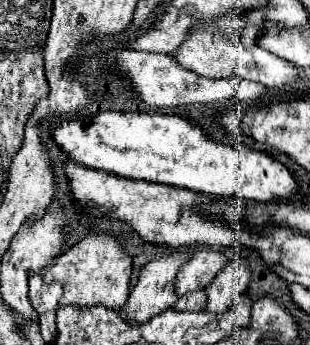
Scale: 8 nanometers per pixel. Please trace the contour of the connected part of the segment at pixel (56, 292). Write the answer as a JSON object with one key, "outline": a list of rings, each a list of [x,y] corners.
{"outline":[[[30,273],[28,275],[28,285],[30,285],[32,307],[38,313],[46,313],[46,311],[58,309],[58,301],[62,297],[62,285],[60,283],[46,285],[38,273]]]}

